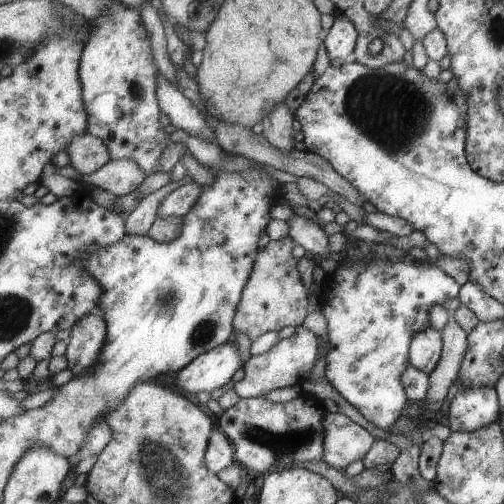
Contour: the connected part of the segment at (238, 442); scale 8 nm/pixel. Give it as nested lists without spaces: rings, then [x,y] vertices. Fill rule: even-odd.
[[[301,393],[299,398],[289,402],[276,403],[265,397],[251,397],[239,400],[222,412],[218,427],[229,437],[235,447],[235,463],[253,470],[256,475],[269,475],[280,469],[287,469],[291,464],[301,464],[309,460],[323,460],[325,458],[325,419],[326,410],[322,399],[312,393]]]

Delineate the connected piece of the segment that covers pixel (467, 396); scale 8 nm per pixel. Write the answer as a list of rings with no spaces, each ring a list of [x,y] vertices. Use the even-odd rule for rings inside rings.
[[[496,386],[462,388],[451,400],[448,425],[453,431],[473,432],[500,420],[502,410]]]

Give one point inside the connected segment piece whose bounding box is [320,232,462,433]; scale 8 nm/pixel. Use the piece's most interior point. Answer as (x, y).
(377, 299)

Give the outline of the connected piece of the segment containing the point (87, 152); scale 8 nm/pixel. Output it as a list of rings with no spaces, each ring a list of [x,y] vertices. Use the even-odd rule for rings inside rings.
[[[91,133],[81,134],[67,146],[69,165],[79,170],[83,175],[95,174],[110,160],[107,144]]]

